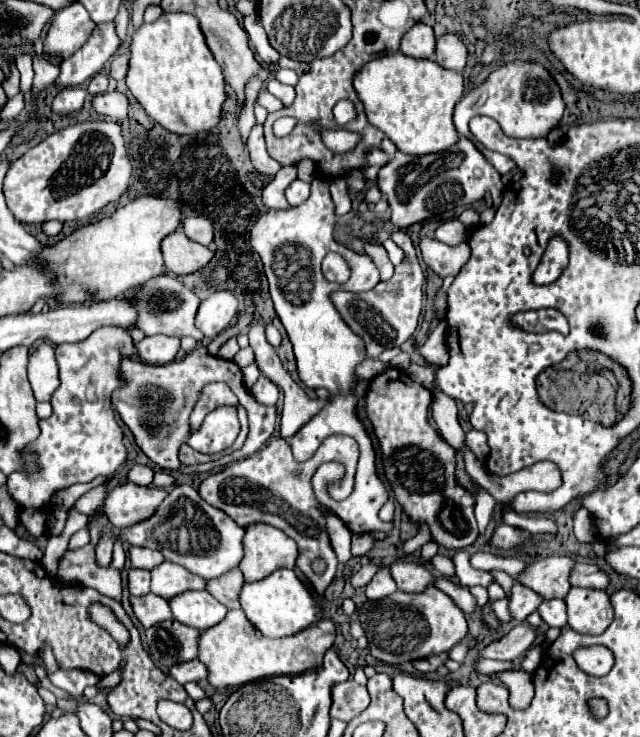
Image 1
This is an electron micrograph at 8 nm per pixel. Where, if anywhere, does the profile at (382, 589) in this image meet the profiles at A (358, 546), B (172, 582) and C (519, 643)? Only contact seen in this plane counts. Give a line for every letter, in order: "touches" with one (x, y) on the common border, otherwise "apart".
A: apart
B: apart
C: apart

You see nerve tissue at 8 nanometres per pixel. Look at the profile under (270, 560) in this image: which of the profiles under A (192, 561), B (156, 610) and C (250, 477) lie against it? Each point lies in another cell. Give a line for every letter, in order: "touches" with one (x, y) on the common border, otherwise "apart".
A: touches (242, 549)
B: apart
C: touches (283, 533)

